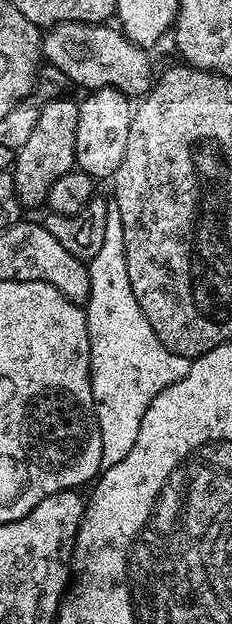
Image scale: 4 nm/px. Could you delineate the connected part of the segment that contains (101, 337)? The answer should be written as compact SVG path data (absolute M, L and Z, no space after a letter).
M112 202L106 206L104 246L100 246L96 258L89 260L88 267L90 294L84 302L84 311L90 339L90 385L94 395L94 409L98 415L102 468L108 469L116 466L116 462L123 460L128 450L132 450L148 406L164 389L180 382L180 378L188 374L192 360L191 357L169 352L160 342L156 330L152 330L148 318L144 318L144 310L140 310L140 302L136 302L136 294L132 294L132 282L128 282L128 262L124 254L124 226L120 222L120 206Z

